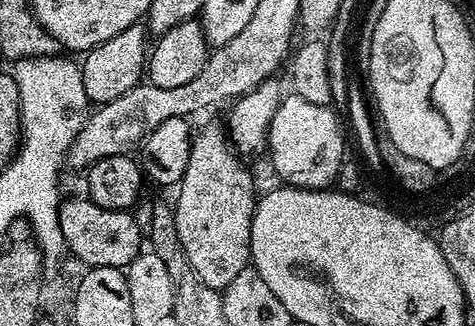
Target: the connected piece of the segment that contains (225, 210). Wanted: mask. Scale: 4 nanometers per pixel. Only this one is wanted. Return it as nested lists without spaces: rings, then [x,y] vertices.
[[[208,124],[192,138],[190,162],[186,162],[186,174],[180,179],[174,211],[178,238],[182,238],[182,250],[190,258],[194,274],[206,286],[223,290],[242,269],[250,264],[250,226],[258,199],[258,191],[252,185],[252,176],[223,127]]]

